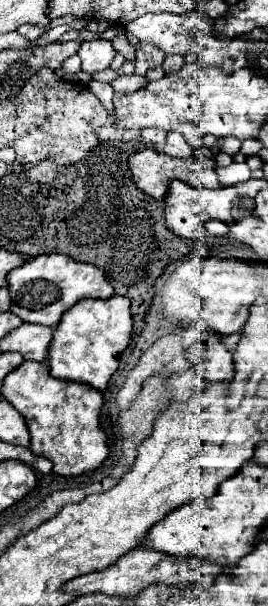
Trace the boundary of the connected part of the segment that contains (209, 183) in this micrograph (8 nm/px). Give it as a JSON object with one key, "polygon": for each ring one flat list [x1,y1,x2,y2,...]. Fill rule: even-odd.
{"polygon":[[144,149,140,153,134,153,130,159,128,159,128,165,132,169,132,175,134,175,134,181,136,181,136,187,142,189,144,193,152,195,154,199,164,199,166,193,168,193,168,185,174,181,174,179,180,179,184,183,190,183,190,185,196,185,196,187,206,187,206,189,220,189,220,181,218,181,218,175,216,175,216,163,214,159,210,157,204,157,204,155,190,155,186,159,176,159,176,157,168,157,164,153,158,153,158,151,152,151,152,149]]}

